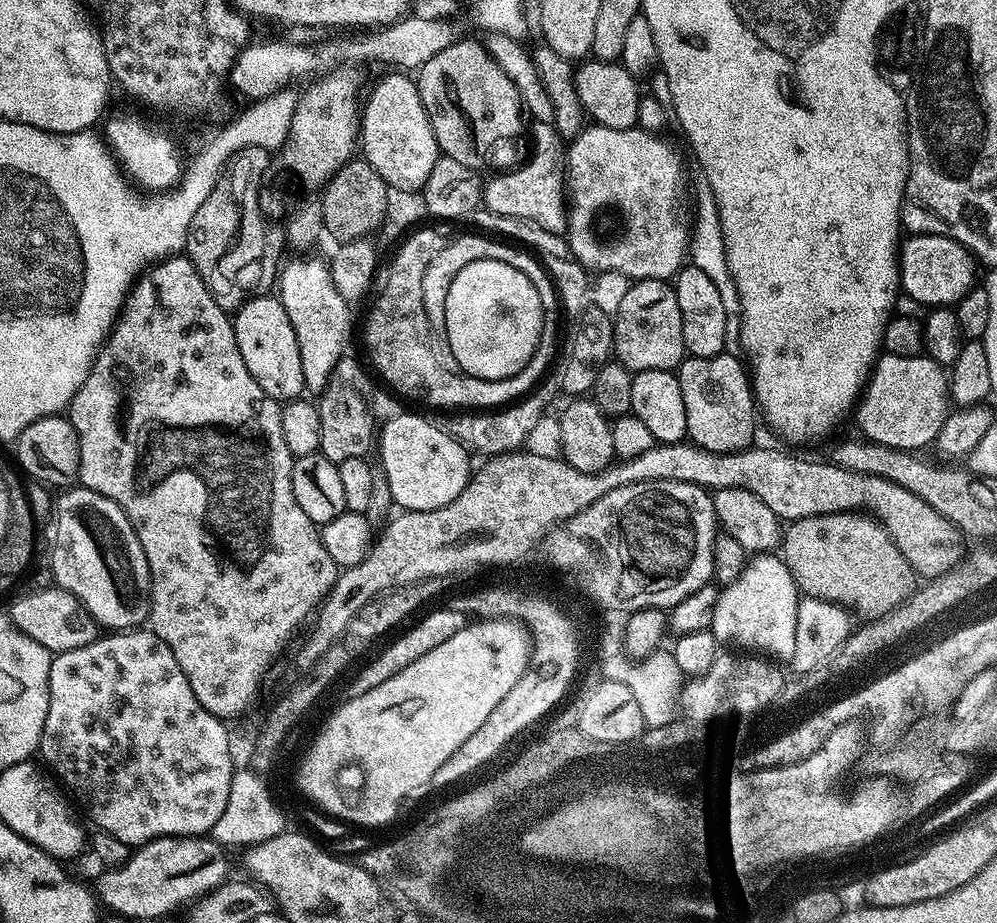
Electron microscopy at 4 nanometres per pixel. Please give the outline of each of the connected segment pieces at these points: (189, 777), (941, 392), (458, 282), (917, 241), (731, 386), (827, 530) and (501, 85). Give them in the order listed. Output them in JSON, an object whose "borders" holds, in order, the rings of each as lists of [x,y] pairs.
{"borders":[[[[120,630],[115,634],[101,635],[86,646],[78,646],[78,650],[66,650],[53,655],[50,666],[50,706],[46,714],[46,726],[42,726],[38,756],[45,765],[49,764],[47,767],[54,773],[55,779],[69,793],[72,791],[80,799],[80,804],[84,807],[85,814],[93,820],[93,825],[118,838],[119,842],[139,846],[160,836],[203,837],[211,833],[229,801],[234,767],[228,740],[230,728],[224,724],[227,723],[221,717],[210,714],[210,710],[206,710],[206,706],[202,706],[202,702],[194,698],[194,690],[190,690],[190,682],[186,682],[182,666],[178,666],[174,653],[171,652],[170,646],[166,646],[166,642],[162,642],[162,638],[158,638],[150,630]]],[[[884,354],[872,371],[854,408],[856,424],[867,439],[882,446],[921,450],[933,443],[950,411],[949,377],[938,362],[923,354]]],[[[475,260],[462,266],[451,283],[442,325],[450,356],[456,359],[455,367],[459,371],[483,380],[501,380],[518,374],[534,358],[544,325],[544,311],[534,282],[522,270],[506,266],[506,262]]],[[[912,234],[907,238],[909,240],[905,239],[898,248],[903,295],[925,306],[954,306],[977,283],[977,261],[956,240],[934,234]]],[[[725,350],[717,354],[717,356],[711,356],[710,358],[698,358],[697,356],[685,355],[684,361],[681,362],[678,375],[680,378],[680,385],[682,386],[682,402],[686,405],[686,430],[688,431],[687,439],[691,443],[696,444],[702,450],[710,450],[711,452],[740,452],[744,448],[753,447],[754,441],[752,440],[756,436],[756,416],[758,420],[758,404],[754,399],[754,391],[751,386],[750,374],[744,370],[743,364],[736,356],[731,356],[731,351]]],[[[860,510],[822,513],[820,516],[807,516],[801,520],[791,521],[783,529],[778,548],[779,551],[784,551],[784,565],[788,567],[792,581],[804,596],[834,601],[855,613],[861,612],[864,618],[875,618],[894,610],[914,591],[912,567],[898,550],[892,535],[884,529],[878,519]]],[[[453,39],[446,46],[446,50],[442,50],[442,54],[434,54],[430,62],[426,62],[418,69],[415,82],[441,153],[454,158],[454,162],[462,162],[462,166],[483,169],[484,155],[499,140],[508,140],[520,132],[520,112],[522,116],[520,95],[479,41]]]]}

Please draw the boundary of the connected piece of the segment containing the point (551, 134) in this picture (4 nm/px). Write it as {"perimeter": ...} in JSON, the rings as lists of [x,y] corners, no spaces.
{"perimeter":[[[535,122],[532,127],[532,157],[521,168],[504,172],[482,184],[483,207],[510,218],[530,218],[543,229],[557,234],[567,233],[566,207],[566,144],[555,128],[546,122]]]}

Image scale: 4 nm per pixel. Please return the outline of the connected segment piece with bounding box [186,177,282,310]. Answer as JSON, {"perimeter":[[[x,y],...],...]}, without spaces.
{"perimeter":[[[222,177],[210,190],[206,202],[198,206],[198,214],[194,214],[194,222],[190,222],[188,231],[188,247],[186,255],[198,270],[202,282],[210,290],[214,302],[226,310],[239,310],[248,300],[256,296],[266,296],[273,291],[278,280],[278,269],[281,267],[280,256],[282,240],[279,235],[272,235],[268,240],[270,248],[266,248],[266,264],[254,264],[254,266],[220,266],[220,260],[226,258],[226,250],[234,250],[240,242],[242,226],[236,226],[236,204],[232,194],[232,182],[222,182]]]}

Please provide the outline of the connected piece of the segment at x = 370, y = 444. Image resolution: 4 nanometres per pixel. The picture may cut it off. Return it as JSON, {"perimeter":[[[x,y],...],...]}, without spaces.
{"perimeter":[[[345,354],[338,362],[338,366],[334,366],[330,380],[318,396],[322,418],[322,426],[318,429],[319,452],[330,458],[330,462],[340,465],[346,462],[346,458],[367,457],[371,448],[373,451],[378,420],[372,417],[372,408],[368,405],[368,395],[371,392],[372,384],[368,381],[363,366],[352,357],[352,354]]]}

